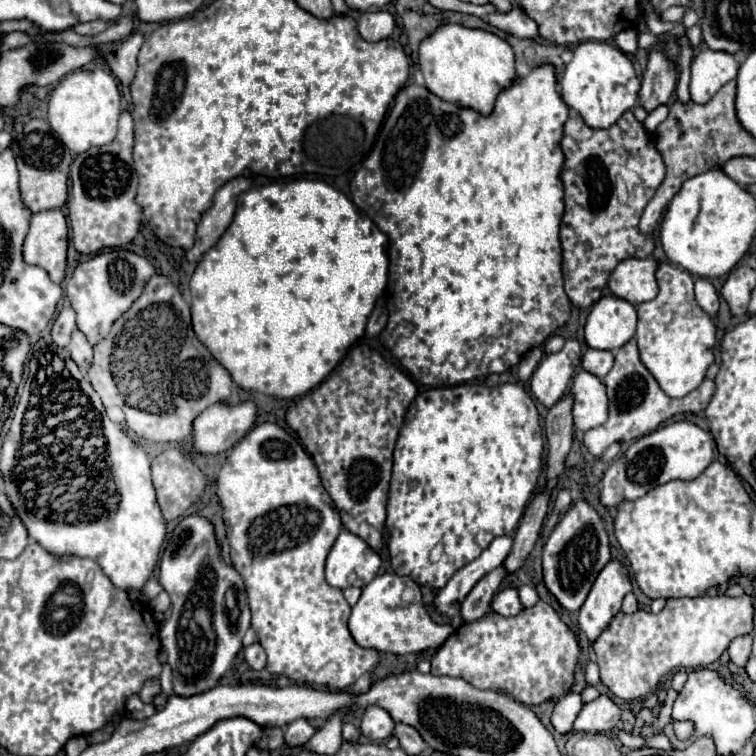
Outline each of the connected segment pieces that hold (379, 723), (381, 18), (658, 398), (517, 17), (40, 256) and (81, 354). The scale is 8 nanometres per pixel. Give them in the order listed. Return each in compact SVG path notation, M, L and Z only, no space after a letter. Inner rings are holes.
M368 705L364 715L362 715L360 731L364 737L368 737L372 741L382 741L382 739L388 739L392 735L394 721L392 721L390 713L384 711L382 707Z
M368 11L358 19L358 31L366 41L388 39L394 31L394 17L388 11Z
M630 339L624 347L614 351L614 367L602 379L602 383L606 385L606 395L608 395L608 419L604 425L586 431L586 449L598 459L606 451L606 447L612 445L614 441L632 443L632 441L644 437L646 433L654 431L660 423L664 423L666 419L670 419L678 413L700 413L702 409L706 409L706 405L714 393L714 381L704 379L686 397L682 397L682 399L668 397L658 387L658 383L650 375L650 371L642 365L638 347L636 347L636 339Z
M512 9L512 13L490 13L488 17L482 17L488 25L516 35L524 39L538 39L538 26L522 9Z
M60 209L40 211L32 217L24 241L24 261L44 267L54 283L62 283L68 255L68 223Z
M74 329L72 341L70 341L70 345L68 345L68 351L70 351L72 359L80 365L80 371L86 373L88 365L92 363L92 345L88 343L88 339L86 339L86 335L84 335L82 331Z

